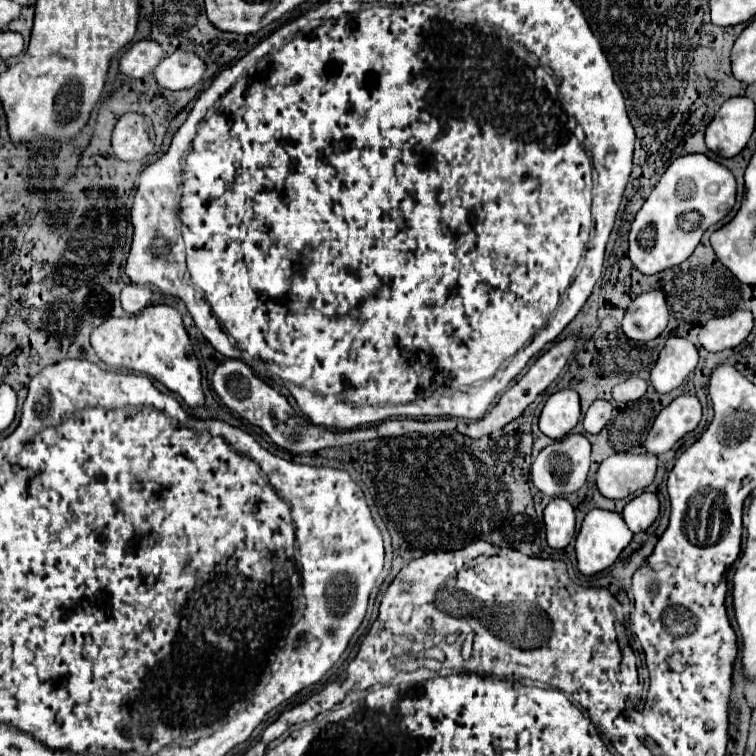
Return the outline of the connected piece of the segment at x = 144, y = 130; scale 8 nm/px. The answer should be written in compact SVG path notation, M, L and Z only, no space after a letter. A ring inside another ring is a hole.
M124 113L112 133L112 147L122 161L140 161L154 149L148 119L140 113Z

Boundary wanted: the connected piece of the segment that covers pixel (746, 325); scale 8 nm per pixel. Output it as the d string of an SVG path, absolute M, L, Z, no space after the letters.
M736 309L732 313L712 317L700 329L700 343L708 351L724 351L740 345L752 331L752 311Z

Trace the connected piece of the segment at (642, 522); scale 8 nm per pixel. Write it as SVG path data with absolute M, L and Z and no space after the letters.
M644 491L626 503L622 517L632 533L640 533L640 531L646 531L654 523L654 519L658 517L658 511L660 511L660 501L656 493Z

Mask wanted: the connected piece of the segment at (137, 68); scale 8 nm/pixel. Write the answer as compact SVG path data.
M142 39L138 43L134 43L126 55L120 59L120 71L126 73L128 77L134 79L142 79L146 75L150 75L156 65L162 59L162 45L158 41L150 41L150 39Z

